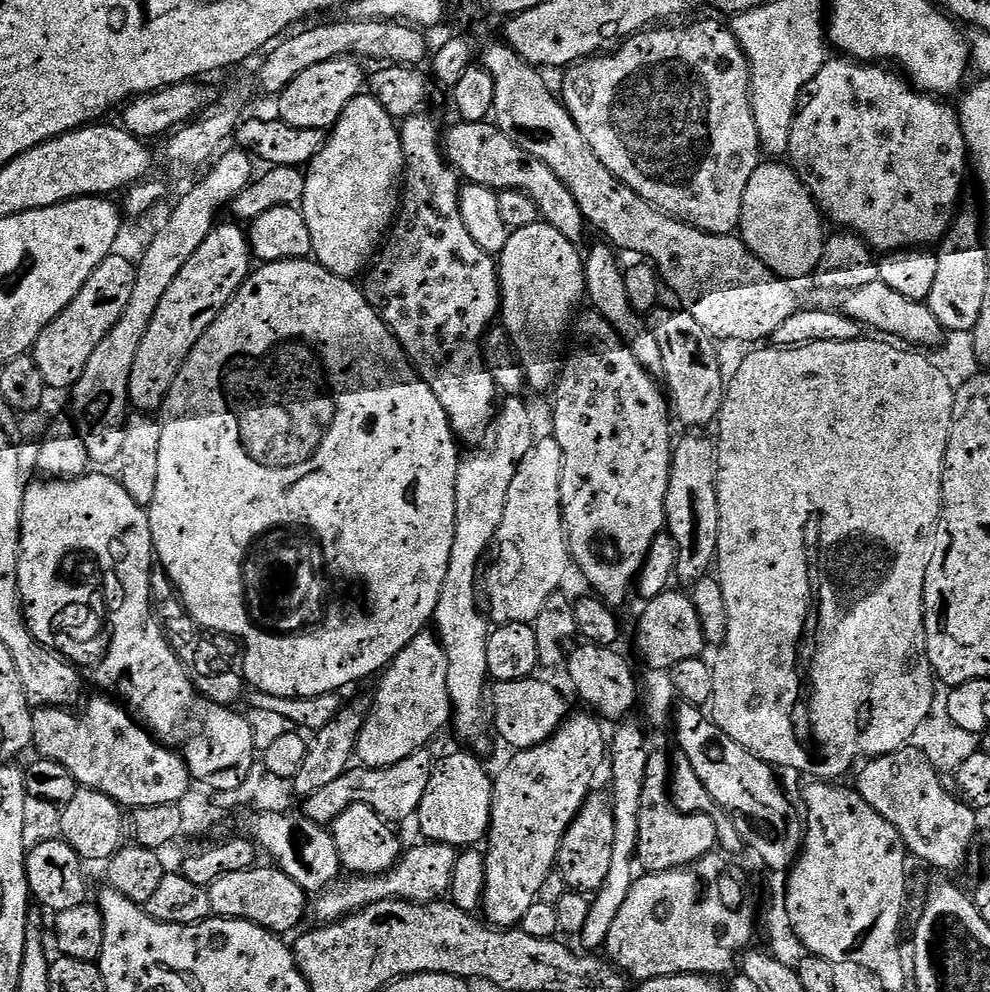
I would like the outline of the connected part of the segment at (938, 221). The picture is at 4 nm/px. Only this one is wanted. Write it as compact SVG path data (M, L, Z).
M832 58L825 59L824 65L818 70L818 74L808 83L807 89L802 97L802 103L796 113L794 122L792 123L792 130L790 132L790 146L788 147L787 159L790 161L791 167L795 168L797 174L800 175L800 180L808 187L808 193L816 199L816 207L820 209L821 213L829 221L833 220L834 223L840 224L841 229L847 230L857 236L860 239L867 242L868 247L875 250L880 254L887 254L890 252L899 252L907 249L909 246L932 246L937 242L944 239L948 235L948 230L952 226L953 220L956 218L958 209L961 207L960 204L960 191L964 188L964 171L969 171L970 168L970 157L968 154L968 146L964 143L964 131L960 129L960 117L955 111L952 112L947 108L947 103L941 102L937 97L931 94L925 94L917 90L899 71L893 70L888 66L881 66L876 62L857 62L851 58L836 58L840 60L832 60Z

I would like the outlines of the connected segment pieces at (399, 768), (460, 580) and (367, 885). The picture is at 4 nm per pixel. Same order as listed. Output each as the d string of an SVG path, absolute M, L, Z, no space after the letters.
M421 750L402 758L402 762L394 762L394 766L385 768L365 768L363 766L349 767L334 782L322 786L313 796L307 797L303 801L303 815L313 820L315 824L321 826L331 825L334 820L347 807L354 806L355 803L362 803L375 810L381 819L387 822L394 820L404 820L415 817L422 802L422 794L426 794L426 782L430 782L430 774L434 756L428 750Z
M508 398L503 401L498 415L494 420L496 428L496 445L485 452L476 452L473 456L465 455L460 462L458 482L456 483L456 521L454 522L454 550L450 550L450 570L446 570L446 582L442 582L442 594L438 598L436 615L434 617L434 632L444 647L448 663L446 686L452 699L454 713L454 728L464 740L480 740L484 736L484 720L486 724L486 684L488 676L486 652L490 633L490 624L478 603L478 577L482 572L480 559L489 555L493 547L498 526L502 526L502 510L506 510L506 494L510 491L510 482L514 482L514 474L518 474L518 466L522 458L531 450L534 443L532 424L528 421L528 408L520 398Z
M420 842L417 848L409 847L388 872L377 876L345 875L315 897L314 912L316 908L316 916L320 919L317 921L321 925L334 924L337 920L383 900L411 900L413 904L439 901L443 897L440 895L443 892L445 895L452 887L457 855L457 849L451 848L449 844Z

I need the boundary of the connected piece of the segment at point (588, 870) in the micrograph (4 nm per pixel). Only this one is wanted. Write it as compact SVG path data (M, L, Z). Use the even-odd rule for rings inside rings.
M589 795L564 832L560 849L556 851L556 868L571 891L595 894L606 881L614 851L615 814L607 795Z

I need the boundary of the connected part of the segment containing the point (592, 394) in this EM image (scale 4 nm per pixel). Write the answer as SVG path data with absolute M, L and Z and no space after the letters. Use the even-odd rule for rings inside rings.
M588 310L584 317L581 315L575 321L574 331L570 336L570 348L572 353L568 360L563 361L560 375L554 385L556 401L552 404L552 432L551 435L558 442L562 450L562 478L560 479L560 509L564 515L564 533L568 535L568 555L571 563L584 575L584 580L593 588L591 590L600 600L613 610L620 607L628 600L628 595L634 592L640 570L644 566L644 560L648 557L650 546L654 538L665 531L666 521L664 518L664 503L666 502L666 490L668 479L672 473L672 449L674 447L674 435L672 428L668 425L670 420L670 404L665 393L657 381L642 366L638 366L638 358L630 354L630 350L624 345L624 340L595 310Z

